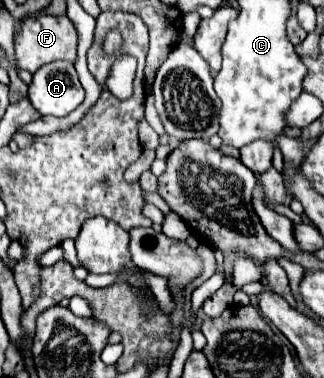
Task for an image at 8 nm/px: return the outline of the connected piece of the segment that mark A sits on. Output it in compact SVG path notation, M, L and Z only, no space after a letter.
M59 60L45 64L33 74L33 82L29 84L29 100L41 116L61 118L71 114L85 100L85 90L73 64Z

